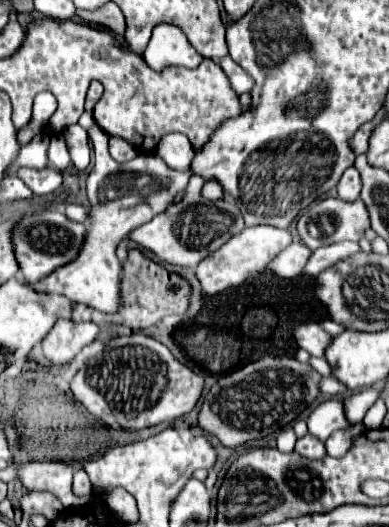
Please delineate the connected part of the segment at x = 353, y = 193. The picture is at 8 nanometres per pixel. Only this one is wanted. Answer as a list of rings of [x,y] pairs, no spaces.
[[[348,168],[338,182],[338,198],[342,198],[344,202],[354,202],[360,196],[360,188],[360,174],[356,172],[356,168]]]

